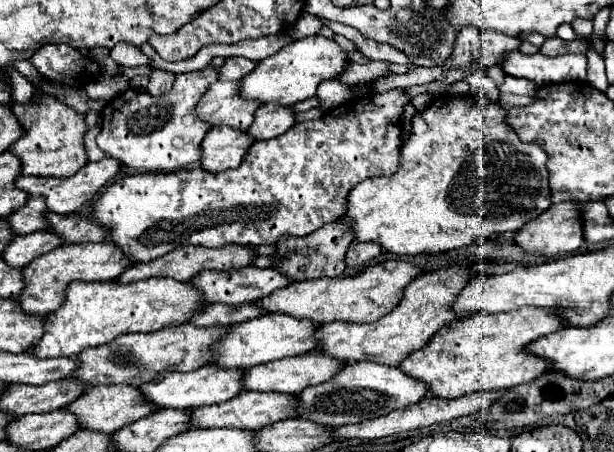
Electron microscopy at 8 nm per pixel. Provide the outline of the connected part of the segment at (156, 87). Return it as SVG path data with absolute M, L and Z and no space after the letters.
M152 69L152 73L150 73L150 83L148 83L148 93L150 93L150 95L162 95L162 93L170 91L174 79L176 79L176 75L170 73L170 71Z

